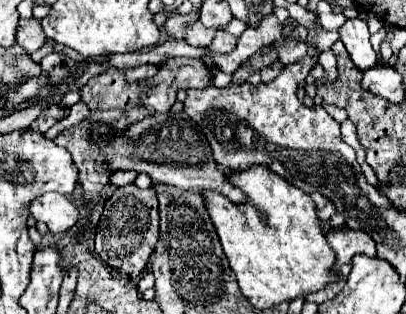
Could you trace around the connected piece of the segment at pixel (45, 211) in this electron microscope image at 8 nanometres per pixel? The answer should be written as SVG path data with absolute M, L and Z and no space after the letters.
M45 193L33 199L29 209L33 219L45 223L51 233L65 233L79 219L79 211L73 201L61 193Z

